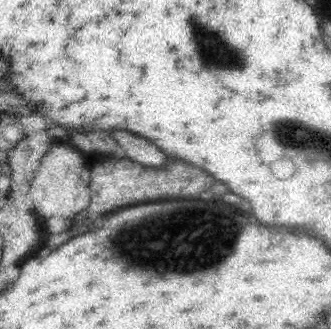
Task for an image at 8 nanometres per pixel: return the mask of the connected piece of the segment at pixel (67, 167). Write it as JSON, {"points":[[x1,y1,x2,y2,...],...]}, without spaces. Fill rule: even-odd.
{"points":[[54,143,45,152,29,182,28,197,33,211,44,219,62,215,67,221,90,205,90,189,81,175,85,171,85,156,81,149,68,144]]}

